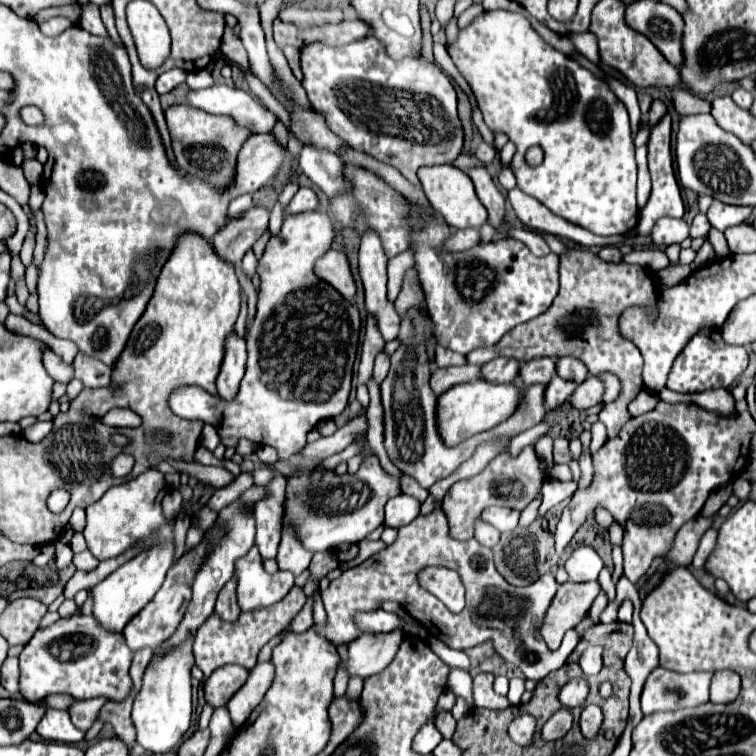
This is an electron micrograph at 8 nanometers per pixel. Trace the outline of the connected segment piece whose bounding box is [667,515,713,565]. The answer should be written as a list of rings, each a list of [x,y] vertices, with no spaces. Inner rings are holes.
[[[701,515],[697,519],[691,519],[689,523],[685,523],[675,535],[675,543],[667,555],[667,561],[679,563],[679,565],[689,565],[699,547],[699,539],[711,525],[713,525],[713,519],[705,519]]]

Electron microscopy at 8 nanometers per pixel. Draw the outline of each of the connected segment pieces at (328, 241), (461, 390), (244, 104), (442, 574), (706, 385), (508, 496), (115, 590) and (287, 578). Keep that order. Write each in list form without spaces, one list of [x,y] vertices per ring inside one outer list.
[[[311,211],[299,215],[287,215],[277,237],[271,237],[265,253],[259,261],[261,293],[257,301],[257,315],[247,339],[247,371],[241,381],[239,393],[233,401],[211,397],[201,387],[179,387],[169,395],[171,411],[181,419],[203,419],[217,427],[221,441],[227,447],[235,447],[239,437],[245,437],[257,445],[269,445],[277,449],[279,459],[291,459],[307,445],[307,433],[321,421],[337,417],[345,407],[351,391],[353,361],[359,345],[361,315],[359,309],[343,299],[335,287],[321,281],[313,265],[323,253],[327,253],[335,241],[337,229],[327,213]]]
[[[483,379],[459,383],[439,395],[437,401],[437,425],[439,435],[447,445],[457,445],[463,439],[469,439],[477,433],[489,431],[495,425],[511,417],[511,413],[521,405],[523,389],[517,383],[491,383]]]
[[[213,85],[207,89],[189,91],[187,103],[207,113],[229,115],[239,125],[249,127],[253,133],[273,131],[273,125],[275,125],[275,115],[265,105],[255,101],[249,93],[237,87]]]
[[[425,567],[419,573],[419,583],[423,589],[435,595],[453,613],[459,613],[465,607],[465,589],[461,585],[459,575],[455,571],[447,569],[435,569],[435,567]]]
[[[703,329],[699,331],[687,347],[679,353],[669,373],[667,387],[679,393],[701,393],[707,389],[727,389],[745,369],[747,369],[747,349],[745,347],[729,347],[723,343],[719,329]]]
[[[525,447],[515,459],[511,459],[507,453],[499,453],[479,475],[455,483],[445,495],[441,509],[447,515],[451,535],[463,541],[473,539],[475,519],[481,515],[483,509],[491,505],[523,511],[535,497],[541,495],[543,481],[545,481],[545,473],[539,469],[539,457],[535,455],[533,447]]]
[[[163,543],[161,547],[155,547],[147,553],[141,553],[139,557],[133,557],[125,565],[121,565],[117,571],[113,571],[107,579],[103,579],[97,587],[93,587],[93,617],[97,623],[103,623],[107,631],[121,633],[123,627],[135,617],[159,591],[167,569],[173,561],[173,549],[175,545]]]
[[[255,545],[247,555],[237,559],[233,575],[237,579],[237,603],[241,611],[271,607],[273,603],[281,601],[295,585],[293,575],[287,571],[269,575]]]

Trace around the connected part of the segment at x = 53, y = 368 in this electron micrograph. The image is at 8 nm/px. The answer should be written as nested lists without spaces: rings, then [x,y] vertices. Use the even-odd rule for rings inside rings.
[[[46,344],[43,345],[43,365],[47,373],[53,377],[53,381],[67,385],[73,379],[73,367],[65,365]]]

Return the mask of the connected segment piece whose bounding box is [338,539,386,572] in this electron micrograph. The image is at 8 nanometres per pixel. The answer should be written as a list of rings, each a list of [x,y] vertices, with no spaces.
[[[363,539],[359,542],[359,553],[357,557],[349,562],[339,562],[339,568],[342,572],[361,564],[363,561],[378,553],[382,549],[386,548],[386,545],[382,540],[370,541]]]

